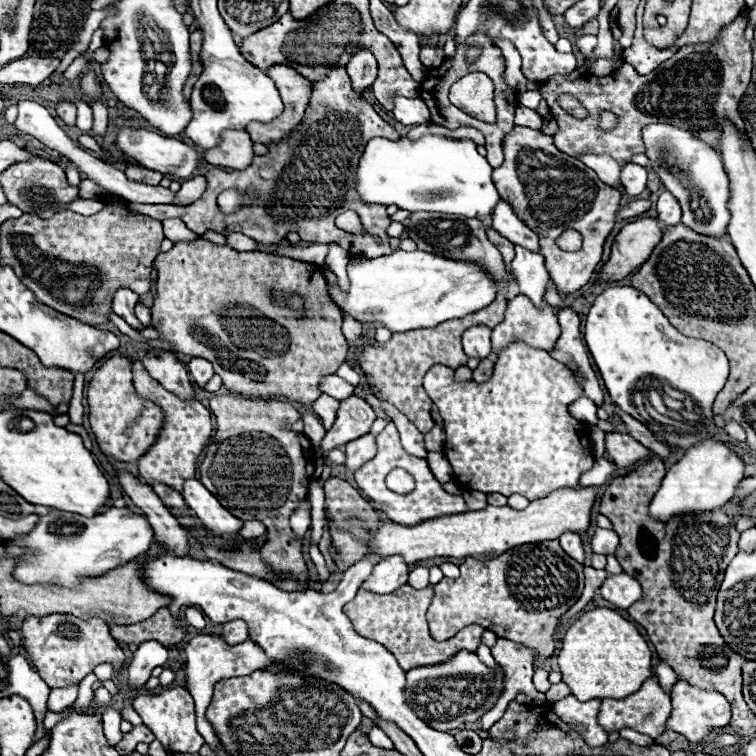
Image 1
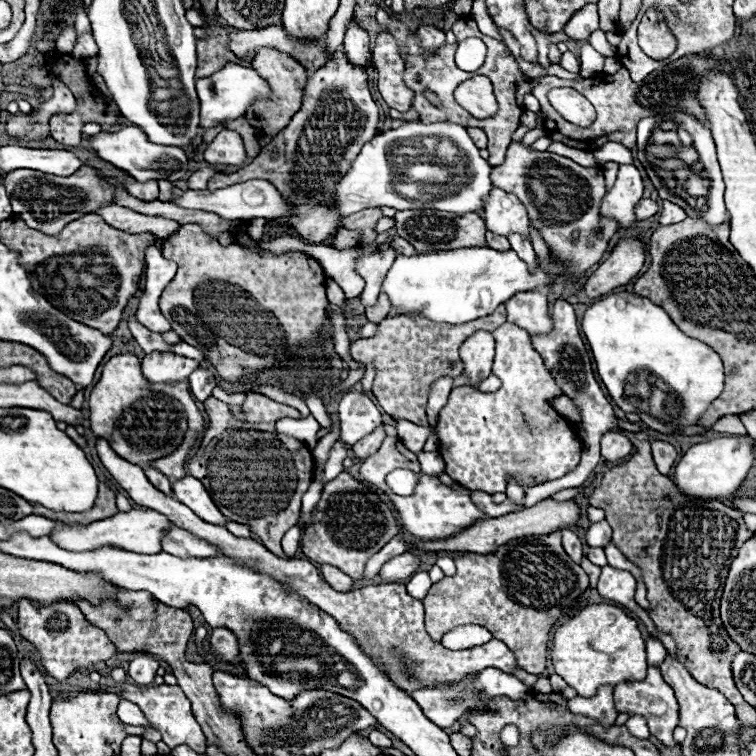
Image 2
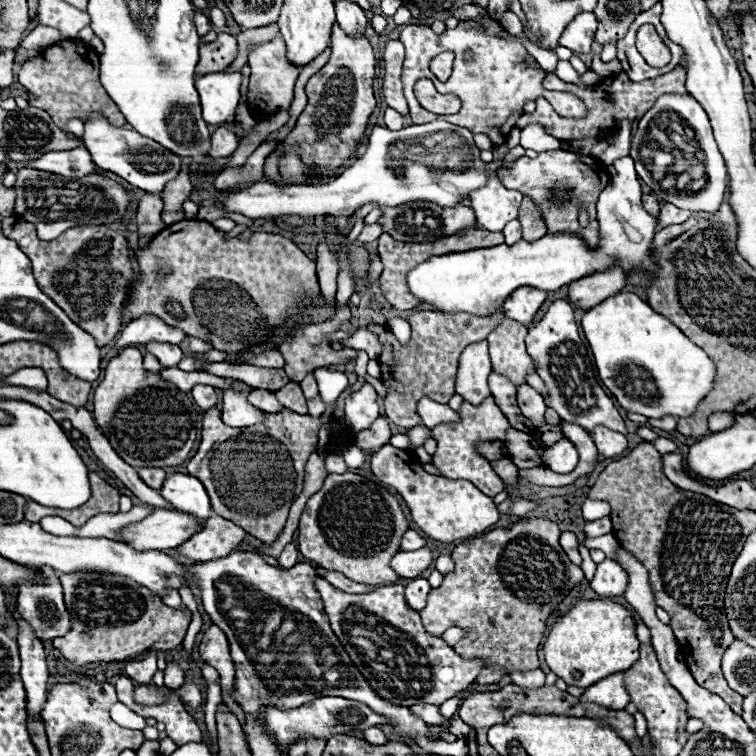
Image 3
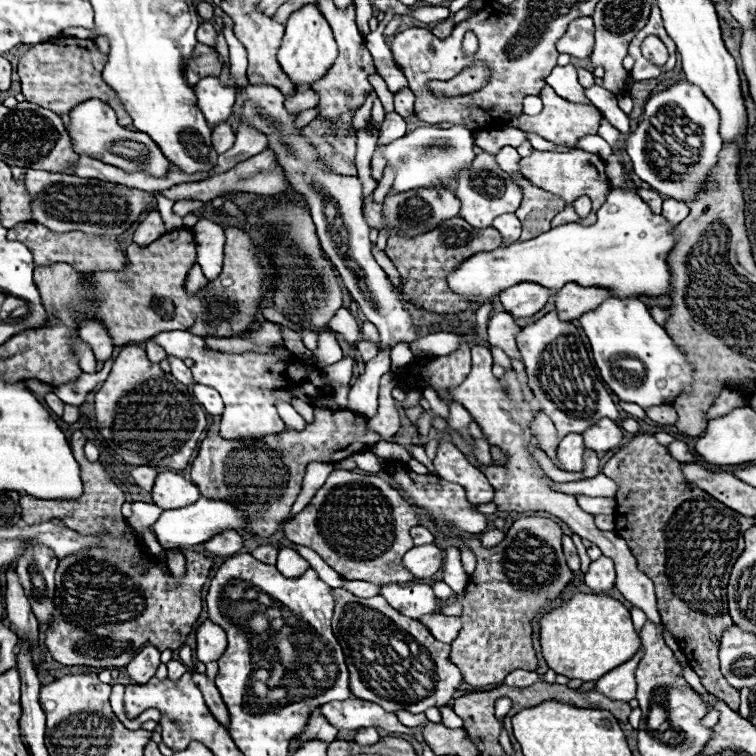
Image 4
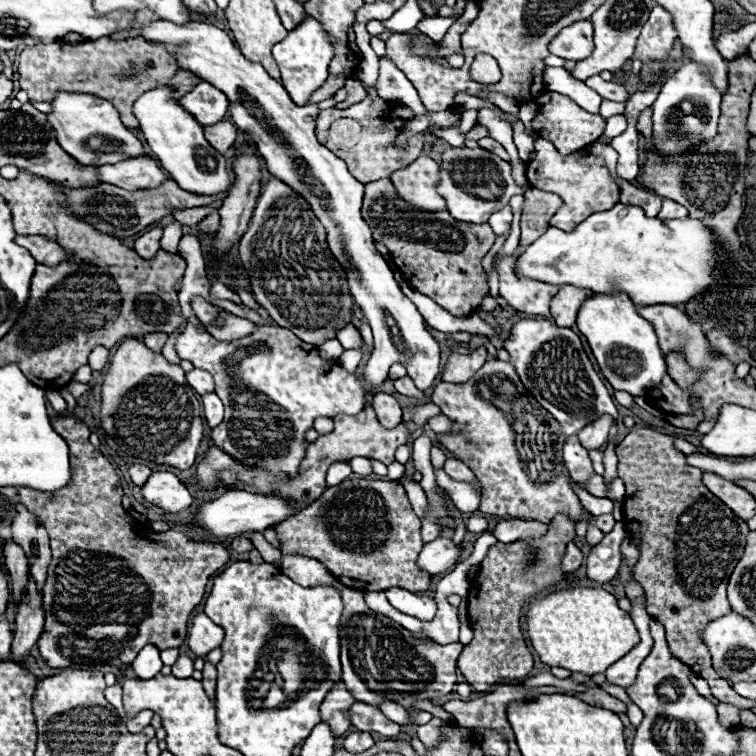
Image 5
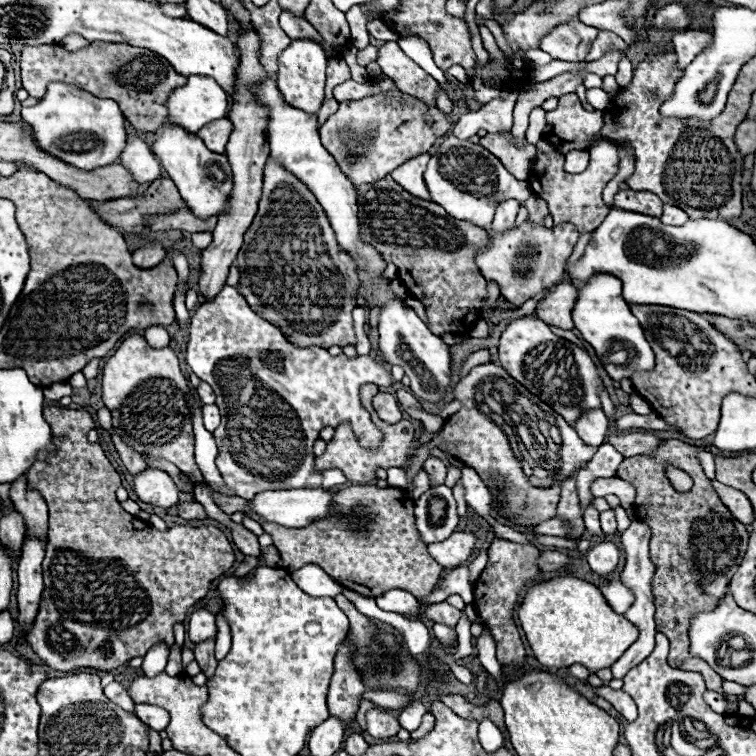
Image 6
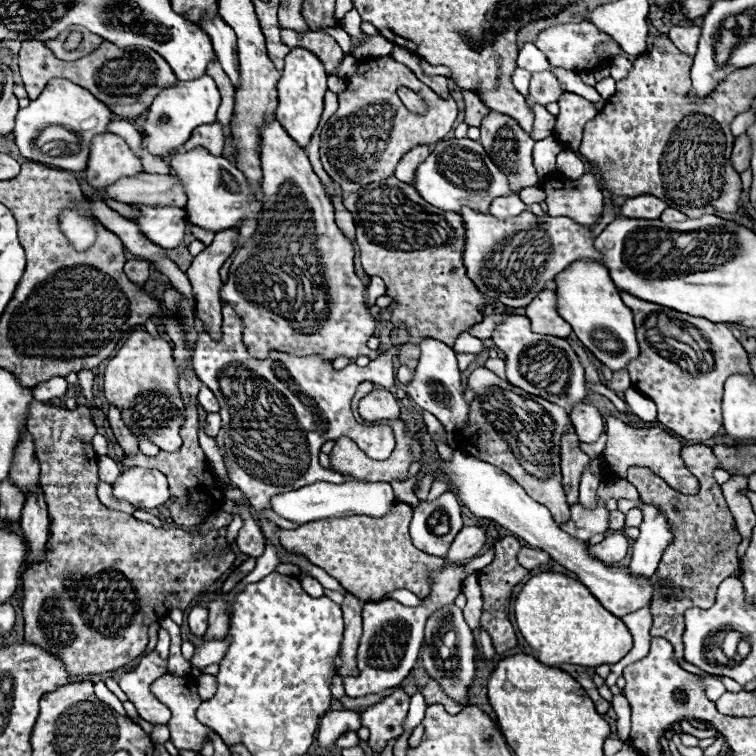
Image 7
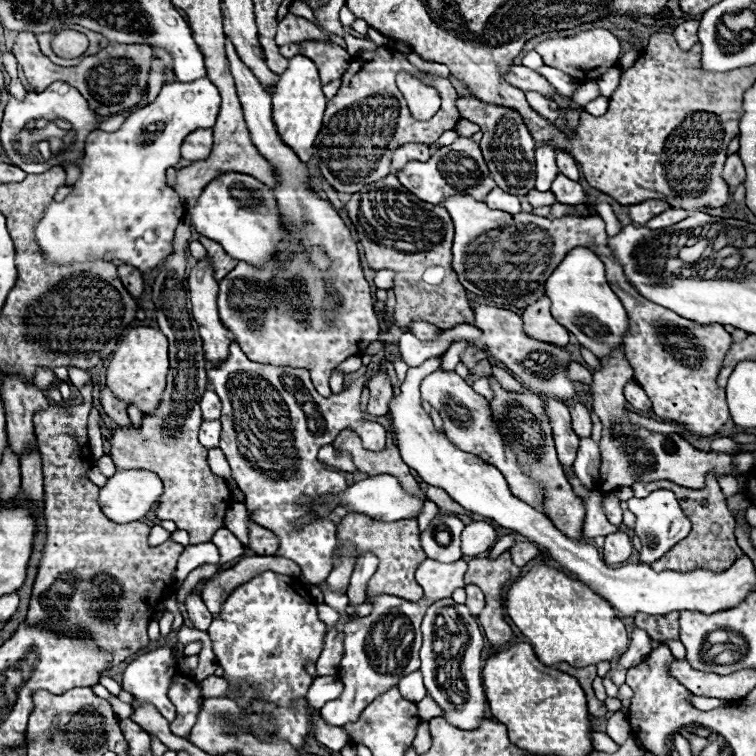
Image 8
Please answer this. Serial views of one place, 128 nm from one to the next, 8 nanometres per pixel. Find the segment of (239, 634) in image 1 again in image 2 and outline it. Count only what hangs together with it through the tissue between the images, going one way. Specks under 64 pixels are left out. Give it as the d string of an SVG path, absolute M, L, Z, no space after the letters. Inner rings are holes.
M214 628L210 636L210 652L220 662L232 662L238 656L238 638L228 628Z

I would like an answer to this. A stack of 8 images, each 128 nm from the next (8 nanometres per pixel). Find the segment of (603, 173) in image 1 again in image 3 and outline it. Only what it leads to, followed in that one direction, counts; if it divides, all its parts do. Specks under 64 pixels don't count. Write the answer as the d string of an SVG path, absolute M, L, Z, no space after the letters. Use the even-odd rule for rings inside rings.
M532 122L528 126L522 128L522 138L520 138L520 144L524 148L532 148L536 152L544 152L544 150L562 150L560 146L560 140L552 138L550 134L546 134L544 126Z

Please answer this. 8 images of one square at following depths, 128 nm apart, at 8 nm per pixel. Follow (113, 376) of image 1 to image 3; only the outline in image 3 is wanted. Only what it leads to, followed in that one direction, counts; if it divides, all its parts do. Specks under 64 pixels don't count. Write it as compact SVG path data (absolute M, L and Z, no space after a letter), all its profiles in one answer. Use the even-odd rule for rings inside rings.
M128 346L108 362L104 380L94 390L92 402L98 428L130 466L180 466L194 446L200 408L192 402L190 394L180 392L156 374L148 374L142 366L142 354L136 348Z

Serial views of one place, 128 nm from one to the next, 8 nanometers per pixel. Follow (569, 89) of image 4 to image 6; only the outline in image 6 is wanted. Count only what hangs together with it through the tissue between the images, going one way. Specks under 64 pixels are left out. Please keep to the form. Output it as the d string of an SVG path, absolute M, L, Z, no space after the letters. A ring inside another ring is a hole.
M588 88L588 90L586 90L586 102L588 102L592 108L604 110L604 108L608 106L610 98L608 98L608 94L606 94L604 90L600 90L600 88Z

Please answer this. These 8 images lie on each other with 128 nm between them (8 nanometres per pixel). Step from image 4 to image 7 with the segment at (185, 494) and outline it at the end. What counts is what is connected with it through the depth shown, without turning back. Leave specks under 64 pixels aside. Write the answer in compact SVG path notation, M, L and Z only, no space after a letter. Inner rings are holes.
M138 468L122 472L120 478L112 484L112 494L116 498L128 500L134 508L158 508L170 500L170 490L166 476L156 468Z

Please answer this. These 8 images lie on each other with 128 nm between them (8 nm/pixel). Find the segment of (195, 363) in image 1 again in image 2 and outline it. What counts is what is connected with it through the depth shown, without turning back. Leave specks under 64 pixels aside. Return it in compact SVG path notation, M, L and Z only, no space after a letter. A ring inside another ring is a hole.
M196 368L190 374L188 382L190 382L190 390L196 396L196 400L202 400L202 402L212 396L212 388L218 384L218 380L210 368Z

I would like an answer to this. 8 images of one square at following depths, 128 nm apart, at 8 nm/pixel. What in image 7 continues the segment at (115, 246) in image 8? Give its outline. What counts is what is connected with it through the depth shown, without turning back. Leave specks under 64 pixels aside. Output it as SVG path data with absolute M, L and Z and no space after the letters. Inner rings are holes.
M200 76L196 80L188 82L178 82L176 86L164 88L148 108L148 114L144 118L144 146L154 154L154 156L168 156L172 154L178 146L182 146L192 130L202 124L212 124L216 122L216 110L220 106L220 92L210 76ZM100 134L92 140L88 160L88 182L92 186L108 186L122 176L136 176L142 172L140 158L116 134ZM138 206L140 218L136 220L146 238L162 248L176 248L184 238L186 212L174 206ZM64 210L60 214L60 228L68 236L68 240L76 246L76 250L86 250L96 240L94 222L88 218L82 218L78 212Z

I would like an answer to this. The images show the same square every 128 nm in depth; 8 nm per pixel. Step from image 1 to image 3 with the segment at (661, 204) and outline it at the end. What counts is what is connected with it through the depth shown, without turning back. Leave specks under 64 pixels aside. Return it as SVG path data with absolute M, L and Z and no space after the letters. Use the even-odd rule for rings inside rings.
M664 204L662 206L662 212L658 216L658 226L660 228L666 228L666 226L672 226L672 224L682 224L684 220L690 218L690 210L682 210L682 208L676 208L674 204Z

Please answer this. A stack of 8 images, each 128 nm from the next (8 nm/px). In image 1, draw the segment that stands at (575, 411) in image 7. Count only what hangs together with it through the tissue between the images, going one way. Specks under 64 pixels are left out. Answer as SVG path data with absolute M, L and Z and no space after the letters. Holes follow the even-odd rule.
M606 434L606 450L610 454L610 460L614 460L620 468L630 468L650 456L650 450L636 442L628 434Z

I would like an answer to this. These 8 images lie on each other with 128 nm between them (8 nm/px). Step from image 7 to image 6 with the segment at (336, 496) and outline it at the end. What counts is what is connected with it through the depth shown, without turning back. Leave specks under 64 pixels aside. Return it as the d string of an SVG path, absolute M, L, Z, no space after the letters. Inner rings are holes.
M296 488L296 490L266 490L256 494L252 500L248 500L246 508L242 510L244 516L250 512L258 514L264 522L274 522L280 526L288 528L302 528L308 526L310 522L328 516L328 504L332 500L334 492L332 490L322 490L322 488Z

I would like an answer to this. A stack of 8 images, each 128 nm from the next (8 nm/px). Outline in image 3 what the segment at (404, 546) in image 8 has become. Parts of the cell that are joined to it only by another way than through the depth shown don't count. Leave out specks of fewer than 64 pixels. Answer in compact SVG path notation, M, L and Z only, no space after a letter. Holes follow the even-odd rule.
M328 474L324 480L322 488L306 502L306 508L300 518L300 528L298 528L298 550L302 552L304 558L310 562L326 568L326 570L336 570L342 572L344 576L352 578L354 582L360 584L392 584L398 580L394 570L390 568L392 554L398 552L400 548L400 536L408 530L408 520L402 512L400 502L382 486L352 474Z

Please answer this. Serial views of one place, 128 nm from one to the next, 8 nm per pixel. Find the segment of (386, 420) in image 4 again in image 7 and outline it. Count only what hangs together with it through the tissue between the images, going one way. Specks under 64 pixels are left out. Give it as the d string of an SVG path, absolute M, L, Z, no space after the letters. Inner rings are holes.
M384 388L372 390L360 402L360 416L364 420L398 420L400 418L400 404L398 400Z

